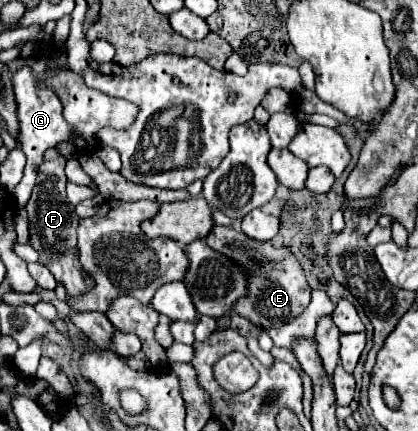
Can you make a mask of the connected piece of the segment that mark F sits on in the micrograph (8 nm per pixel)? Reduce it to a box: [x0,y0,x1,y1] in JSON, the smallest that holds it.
[26,149,94,295]

